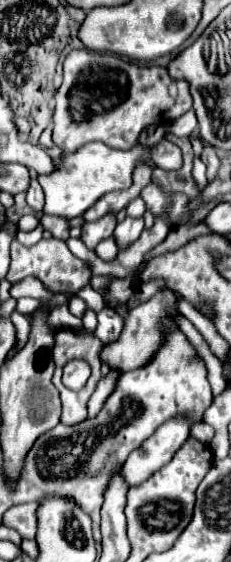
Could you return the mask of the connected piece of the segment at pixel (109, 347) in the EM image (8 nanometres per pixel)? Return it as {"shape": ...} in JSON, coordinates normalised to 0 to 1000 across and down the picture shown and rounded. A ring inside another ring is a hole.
{"shape":[[[697,516],[697,520],[680,520],[662,530],[645,530],[636,537],[619,537],[619,541],[602,541],[593,548],[558,552],[558,555],[550,555],[550,566],[541,566],[541,580],[532,580],[524,598],[515,598],[498,609],[446,616],[446,623],[437,623],[437,644],[463,648],[481,658],[515,658],[515,662],[550,662],[550,658],[576,658],[576,655],[602,655],[602,651],[636,648],[636,644],[654,641],[662,626],[680,626],[680,619],[697,616],[697,605],[706,605],[706,594],[697,594],[697,569],[706,569],[714,562],[740,566],[714,548],[723,548],[723,544],[766,548],[758,537],[766,537],[758,520],[740,520],[740,516]]]}

